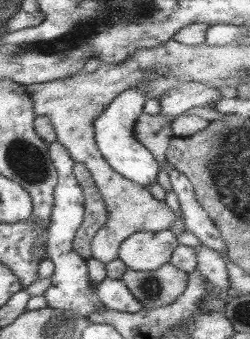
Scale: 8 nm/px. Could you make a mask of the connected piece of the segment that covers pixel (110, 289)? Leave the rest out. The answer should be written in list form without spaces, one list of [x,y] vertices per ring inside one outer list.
[[[107,277],[97,285],[95,290],[107,309],[124,313],[137,313],[144,309],[144,306],[134,297],[121,279]]]

